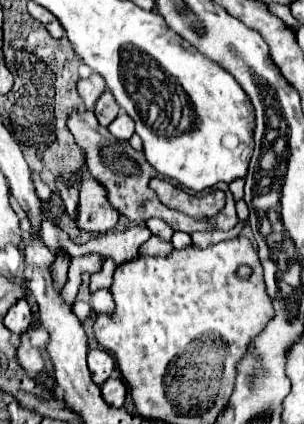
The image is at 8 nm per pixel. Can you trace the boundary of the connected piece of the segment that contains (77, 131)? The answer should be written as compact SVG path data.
M74 109L68 117L68 131L72 133L72 137L76 139L76 145L82 149L84 157L86 157L86 167L90 169L92 177L96 181L100 181L106 191L108 191L108 199L110 203L120 211L120 215L124 215L126 219L142 225L146 223L150 217L160 217L164 219L168 225L172 225L174 231L186 231L186 233L192 233L192 231L204 231L204 229L222 229L222 231L228 231L232 229L236 223L238 223L238 215L236 215L236 209L234 209L234 199L232 199L232 193L228 189L226 183L220 183L218 187L222 187L222 191L226 193L226 205L224 209L220 211L220 215L216 215L216 219L192 219L188 215L182 215L180 211L172 211L168 207L164 207L158 199L156 199L156 193L148 187L148 181L152 177L158 177L156 169L152 169L148 165L148 161L144 159L144 153L142 151L134 151L130 147L128 141L120 141L120 139L114 139L114 135L100 127L100 123L96 121L94 117L94 111L84 111L80 113L78 109Z

